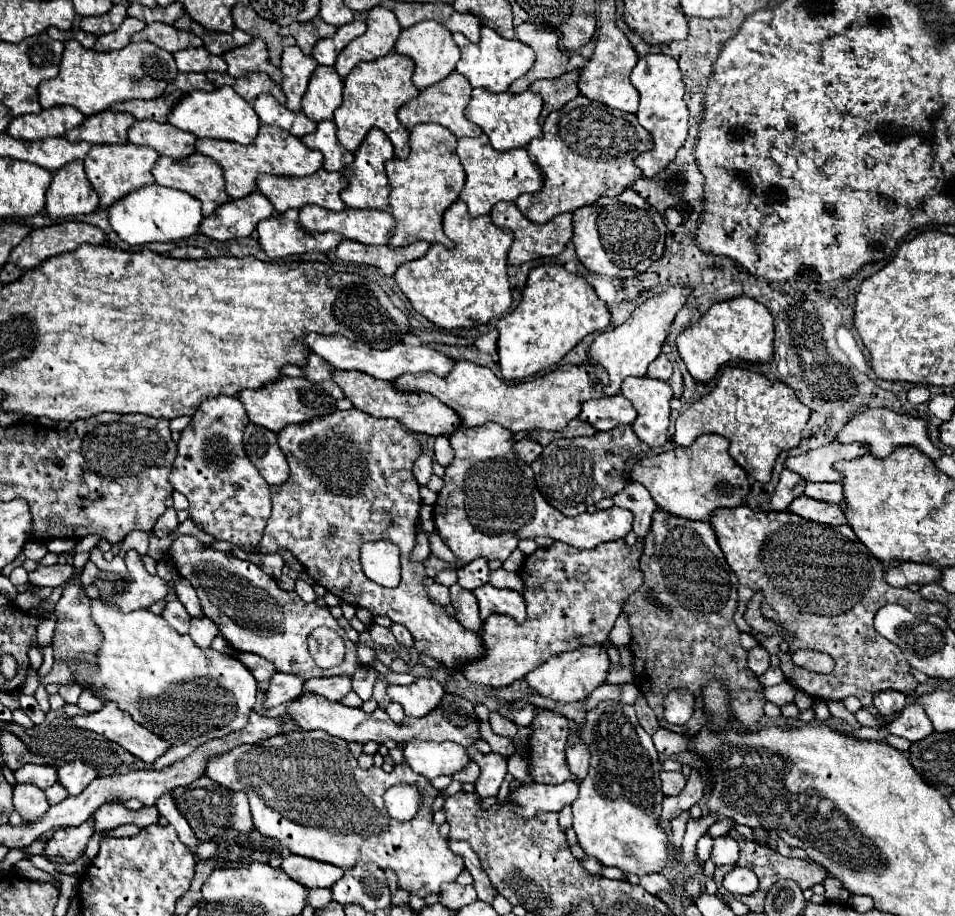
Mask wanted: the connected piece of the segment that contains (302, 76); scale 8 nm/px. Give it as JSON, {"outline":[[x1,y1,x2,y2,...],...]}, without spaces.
{"outline":[[299,46,285,48,281,54,281,72,283,82,281,90,287,96,287,108,289,110,301,110,301,98,307,90,307,82,317,68,317,62,313,56,305,56]]}

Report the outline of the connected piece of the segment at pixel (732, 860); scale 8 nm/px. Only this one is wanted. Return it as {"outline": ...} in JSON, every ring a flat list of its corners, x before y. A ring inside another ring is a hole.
{"outline":[[729,834,715,838,711,860,717,866,719,864,733,864,735,866,737,864,737,858,739,858,739,846,737,846,737,842]]}

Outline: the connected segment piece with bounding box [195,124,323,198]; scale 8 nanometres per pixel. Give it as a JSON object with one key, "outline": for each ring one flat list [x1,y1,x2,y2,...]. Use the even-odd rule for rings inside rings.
{"outline":[[263,124,259,128,259,134,253,144,241,146,233,144,227,140,197,140,197,150,205,156,211,156,217,160,223,168,225,176,225,188,231,198,245,198,249,196,257,186,255,178,259,174,275,174,275,176,309,176,315,174,323,166,323,154,319,150,307,148,299,138,293,134,277,128,277,126,267,126]]}

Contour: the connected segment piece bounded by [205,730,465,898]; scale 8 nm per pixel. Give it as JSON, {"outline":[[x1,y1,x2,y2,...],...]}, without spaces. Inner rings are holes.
{"outline":[[321,730,281,734,255,744,237,746,229,754,209,760,205,776,231,790,245,790,251,804,255,828,263,836,279,840,297,856,327,862,343,870,355,866,359,860,375,862,379,868,391,868,397,874,399,888,415,892,421,898,439,892,439,886,443,882,455,882,455,878,465,868,463,858,451,852,449,842,439,836,439,826,433,824,431,806,439,792,431,786,427,778,421,778,405,764,397,764,389,774,377,766,361,770,347,748,347,742,341,738,333,738],[393,784,415,784,423,792,423,806,409,822,397,822,387,814,387,808,383,804,383,792]]}

